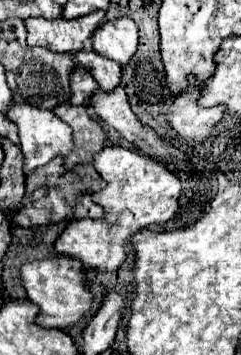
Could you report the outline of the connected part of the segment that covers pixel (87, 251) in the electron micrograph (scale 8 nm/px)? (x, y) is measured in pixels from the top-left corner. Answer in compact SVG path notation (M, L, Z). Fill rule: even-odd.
M106 146L94 156L94 168L108 182L108 186L96 194L96 202L108 212L104 220L70 220L66 230L56 240L56 252L70 254L84 262L88 268L116 270L126 260L126 244L138 232L150 224L168 222L178 210L178 198L182 192L180 180L160 162L140 156L122 146Z

